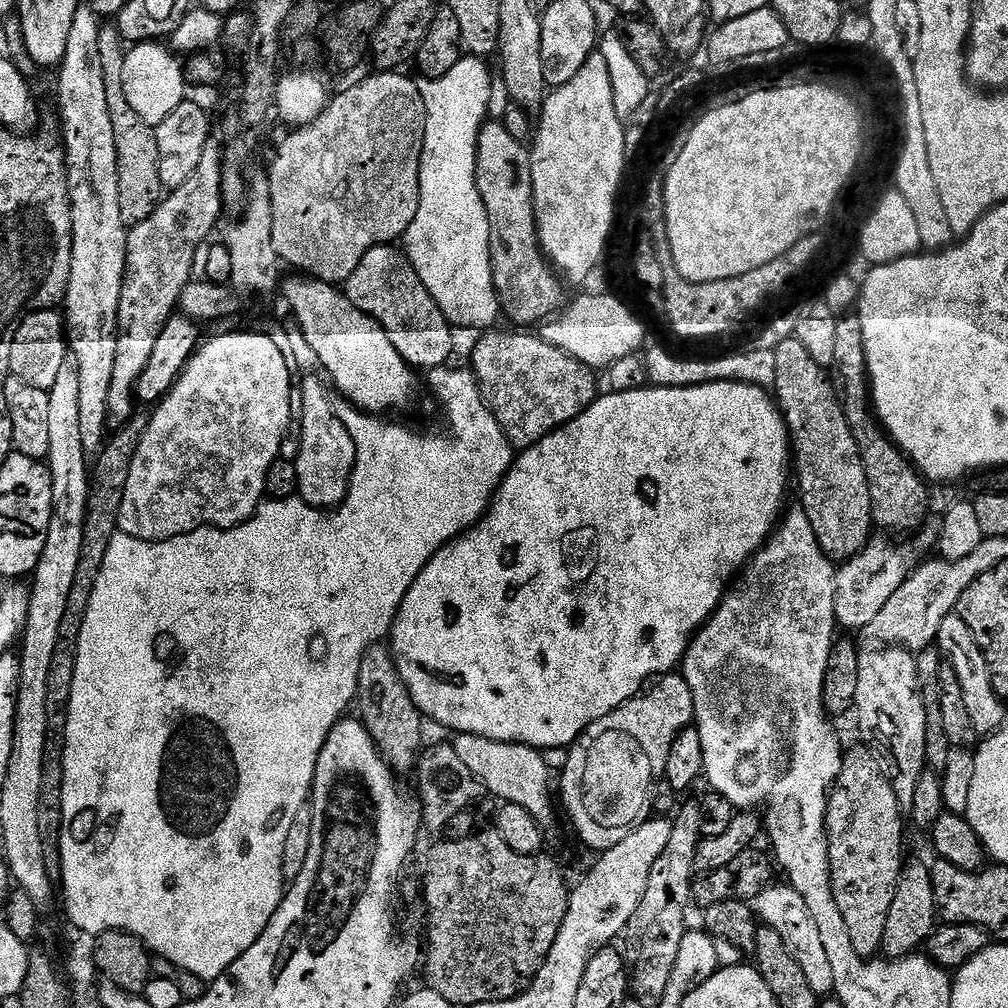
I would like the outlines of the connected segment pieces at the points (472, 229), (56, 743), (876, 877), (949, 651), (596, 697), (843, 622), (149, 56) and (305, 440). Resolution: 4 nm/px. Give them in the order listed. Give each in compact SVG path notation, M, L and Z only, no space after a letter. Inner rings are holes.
M471 54L465 55L450 70L437 80L419 81L422 102L426 106L426 134L420 163L420 205L414 222L402 237L402 251L414 266L422 286L430 290L430 298L438 302L448 323L460 328L488 330L496 319L501 319L500 300L492 281L490 262L490 222L486 218L486 206L476 185L476 142L480 128L489 119L488 103L492 100L492 76L483 59Z
M135 415L105 443L97 455L93 465L87 502L86 522L83 524L81 553L78 556L77 573L74 574L73 585L70 586L69 601L66 602L65 615L58 629L57 643L54 645L50 673L47 678L46 694L46 745L42 758L41 797L38 798L37 823L42 839L42 854L46 872L54 881L59 881L61 874L61 830L62 830L62 786L65 784L64 750L65 728L68 721L69 698L72 693L74 670L77 664L78 638L81 637L82 622L89 608L90 596L97 584L102 562L110 542L119 531L122 497L125 493L127 479L130 478L130 466L133 465L134 454L140 445L141 438L148 428L145 415Z
M849 747L845 751L842 770L832 785L831 792L828 793L826 830L834 902L838 902L838 910L842 910L842 919L846 922L846 930L850 930L850 942L854 942L854 950L858 950L862 957L872 958L880 952L882 930L886 930L886 918L890 918L890 906L896 897L900 874L906 867L906 859L904 860L906 816L883 768L880 767L880 761L868 751L867 747L859 747L852 749Z
M958 614L947 616L936 635L935 647L939 648L940 655L954 670L954 674L958 674L958 682L962 686L962 699L966 702L966 711L970 713L970 722L974 722L976 733L985 737L997 732L1006 722L1006 704L998 694L994 694L994 686L990 686L988 663L978 642L974 642L974 634L970 634L970 626L966 626L966 622L962 622Z
M734 380L710 381L709 384L690 385L688 388L645 386L638 390L608 392L607 394L597 395L596 400L588 408L582 410L576 418L566 422L560 428L554 429L552 433L546 434L536 445L521 451L513 459L512 466L508 469L508 473L505 474L504 481L501 482L495 496L492 497L492 504L484 513L484 517L476 523L476 527L469 528L467 532L456 537L449 544L444 544L442 550L438 550L438 554L434 554L434 558L430 558L430 562L424 567L422 574L418 574L418 578L414 582L414 586L410 586L406 598L402 598L402 606L398 610L396 621L392 623L390 651L394 659L396 659L396 669L410 694L410 698L414 702L414 706L418 706L421 716L427 718L431 723L433 720L434 723L449 728L452 734L461 732L478 734L482 738L490 738L498 742L510 742L511 744L525 744L531 748L541 750L568 748L575 744L577 738L594 722L606 718L606 714L618 710L627 700L632 700L635 696L641 695L642 689L649 683L647 680L651 676L660 678L681 667L688 644L692 637L704 627L705 622L712 617L726 589L729 587L730 581L755 556L756 551L768 541L769 536L777 527L778 521L786 508L784 491L787 490L788 484L790 488L788 428L784 425L784 416L777 407L776 400L765 389L757 385L744 384L742 381Z
M869 539L868 545L854 558L843 561L836 573L836 589L834 590L834 614L836 623L841 629L856 628L862 630L874 617L878 610L886 606L887 600L893 596L894 590L906 582L914 564L908 561L908 552L891 544L888 540Z
M149 42L129 47L122 66L122 90L126 90L126 102L130 102L134 114L138 114L142 122L153 126L170 118L170 114L174 114L174 110L186 100L184 64L176 61L171 50L164 46L160 42Z
M316 374L305 375L304 385L299 385L298 388L300 449L294 463L298 470L299 499L312 508L331 510L339 508L348 493L356 461L356 447L354 438L350 438L350 430L346 430L346 426L338 418L333 397L328 397L328 392L324 389L325 381L320 381L318 377Z

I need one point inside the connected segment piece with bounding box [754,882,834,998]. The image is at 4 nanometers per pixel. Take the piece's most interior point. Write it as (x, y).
(780, 907)

